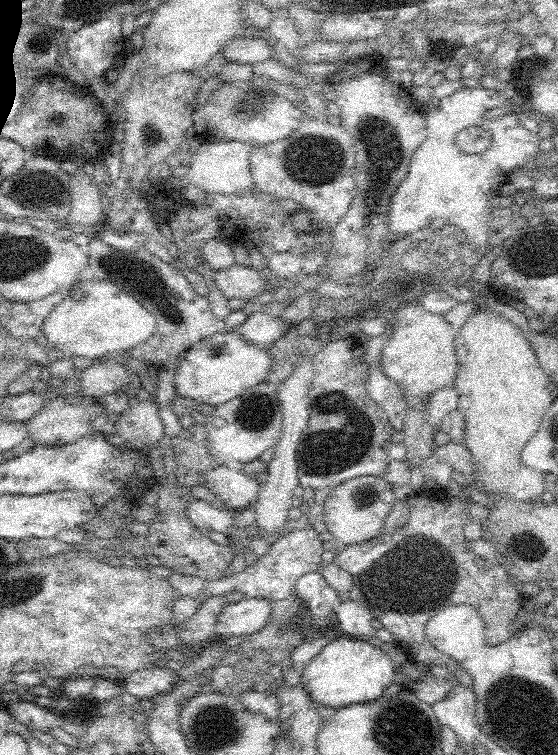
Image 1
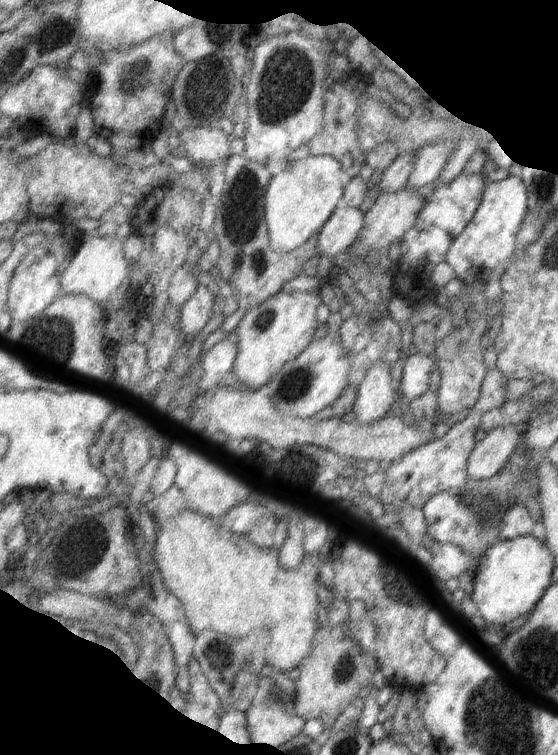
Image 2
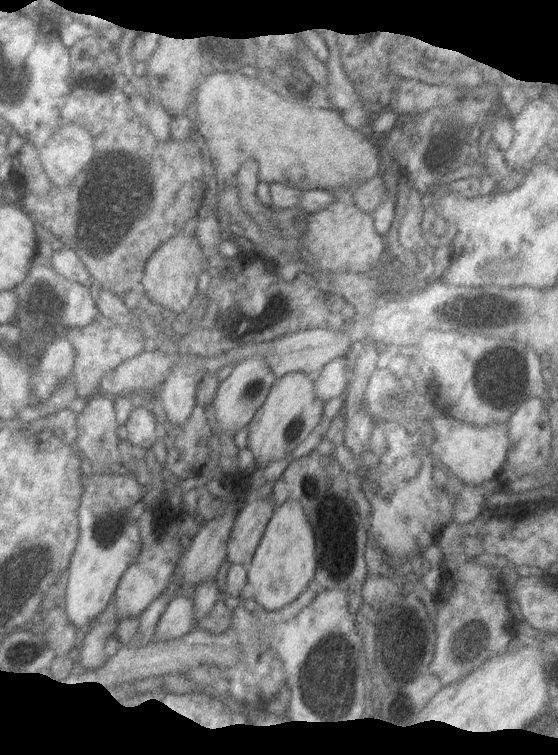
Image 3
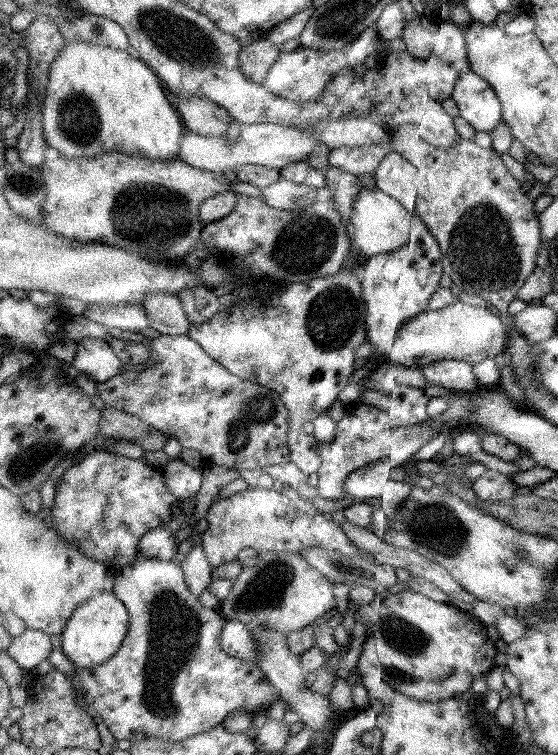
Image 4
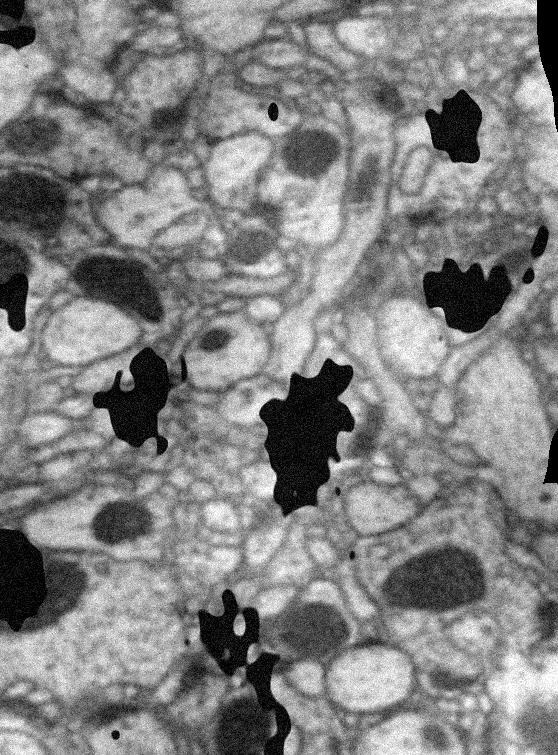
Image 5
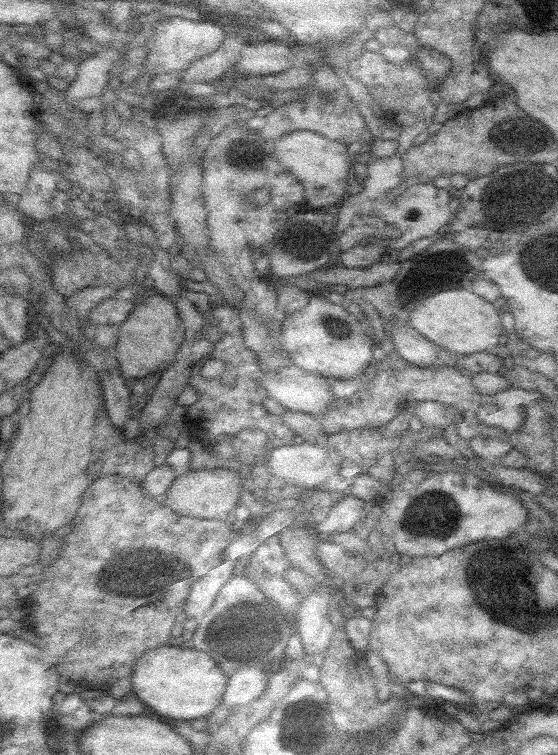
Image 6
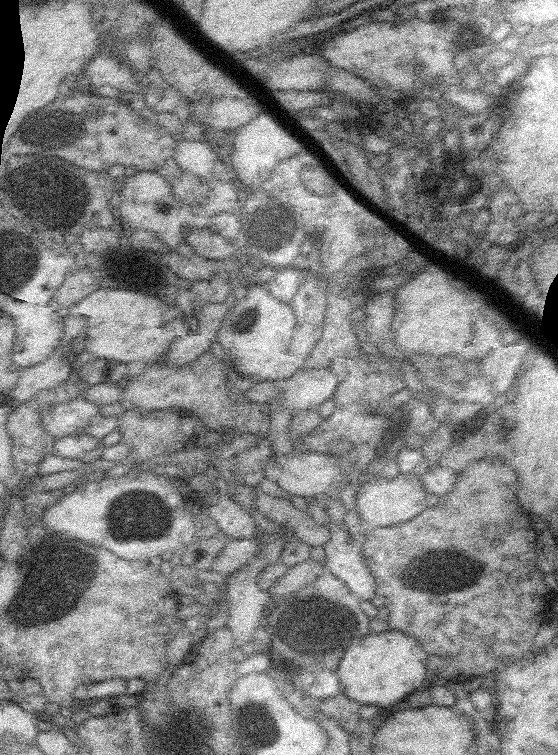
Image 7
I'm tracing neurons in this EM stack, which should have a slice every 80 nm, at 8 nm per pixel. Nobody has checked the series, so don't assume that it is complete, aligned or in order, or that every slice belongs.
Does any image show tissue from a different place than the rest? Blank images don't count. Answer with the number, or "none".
4

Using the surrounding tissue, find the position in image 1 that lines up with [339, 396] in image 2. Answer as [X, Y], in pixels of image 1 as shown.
[254, 457]

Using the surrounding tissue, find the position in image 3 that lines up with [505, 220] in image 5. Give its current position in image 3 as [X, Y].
[475, 168]

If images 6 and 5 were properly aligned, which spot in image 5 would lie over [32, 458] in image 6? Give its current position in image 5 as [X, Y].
[529, 444]

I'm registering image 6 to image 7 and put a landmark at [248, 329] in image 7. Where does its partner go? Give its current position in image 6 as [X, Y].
[329, 333]

